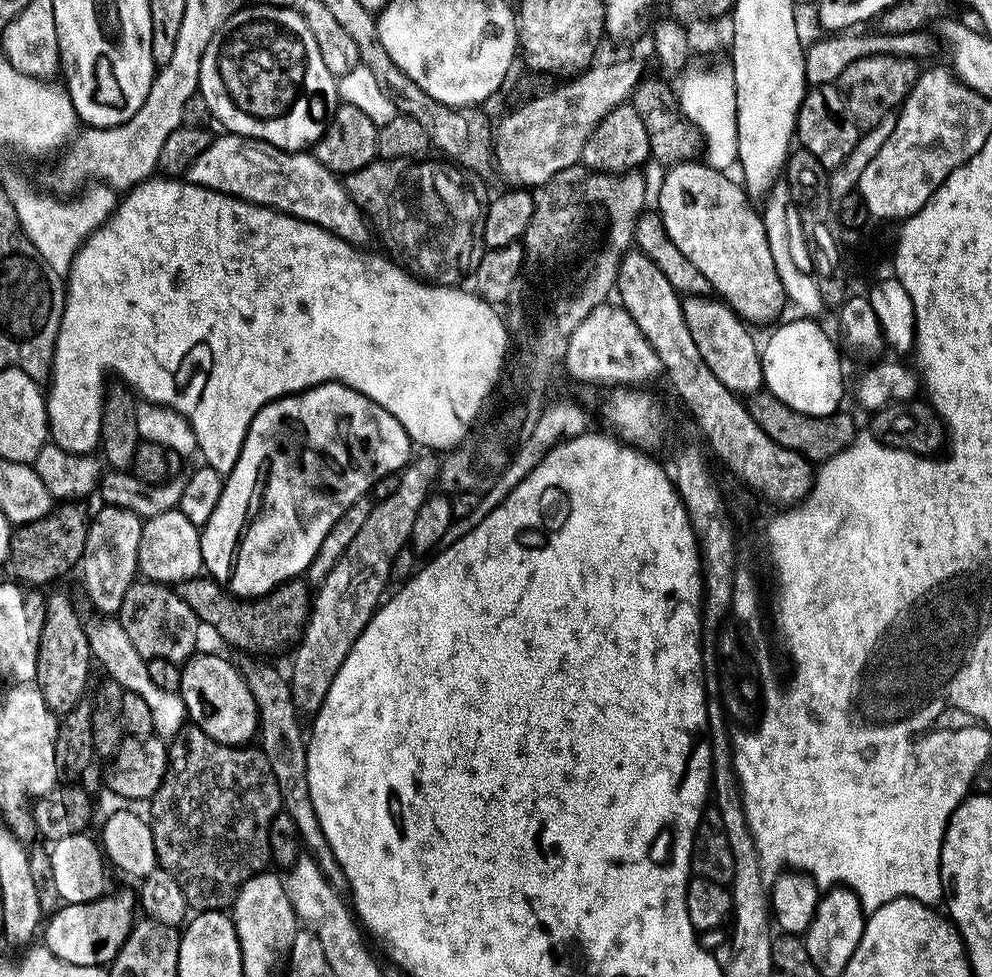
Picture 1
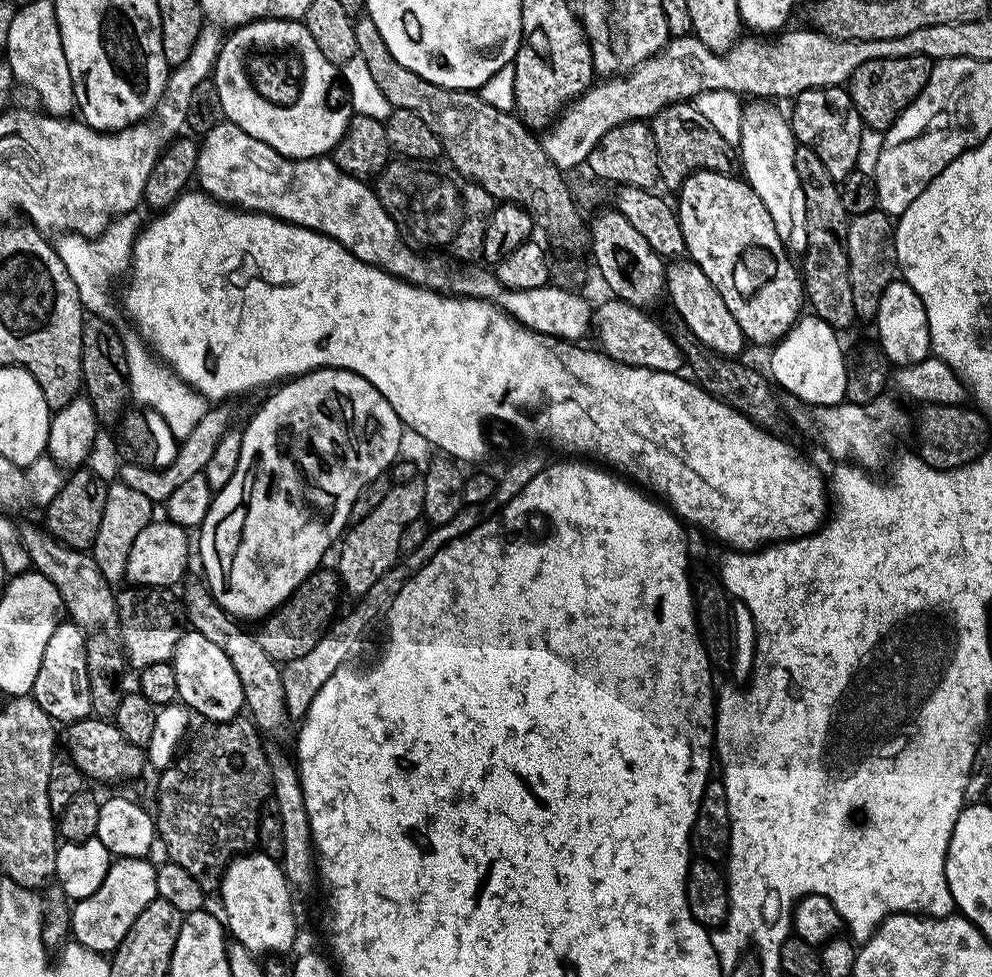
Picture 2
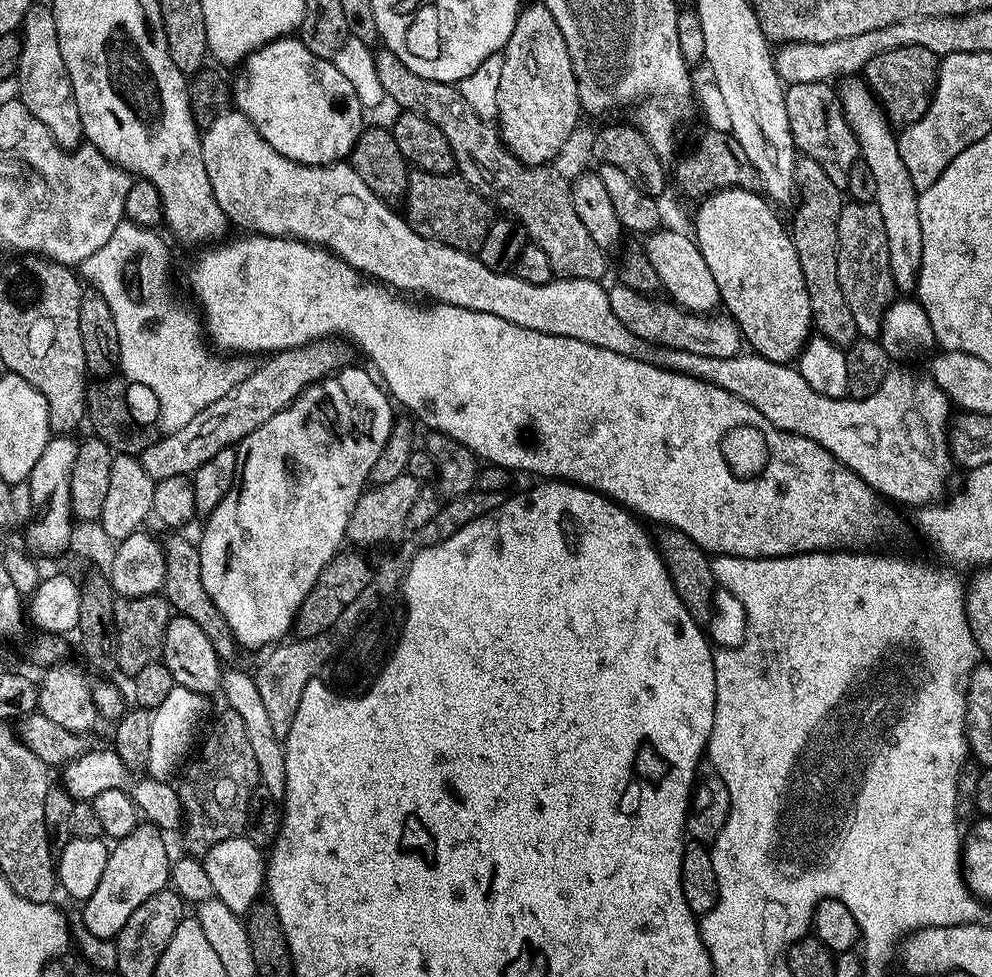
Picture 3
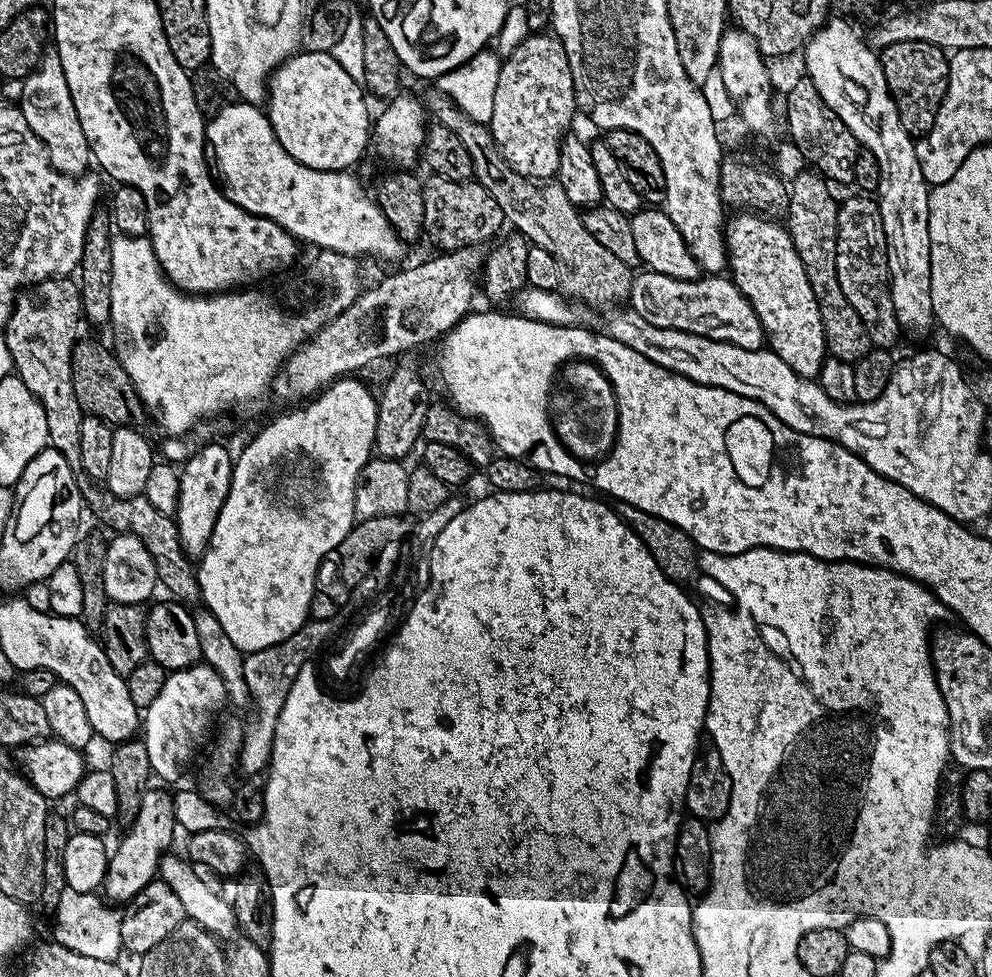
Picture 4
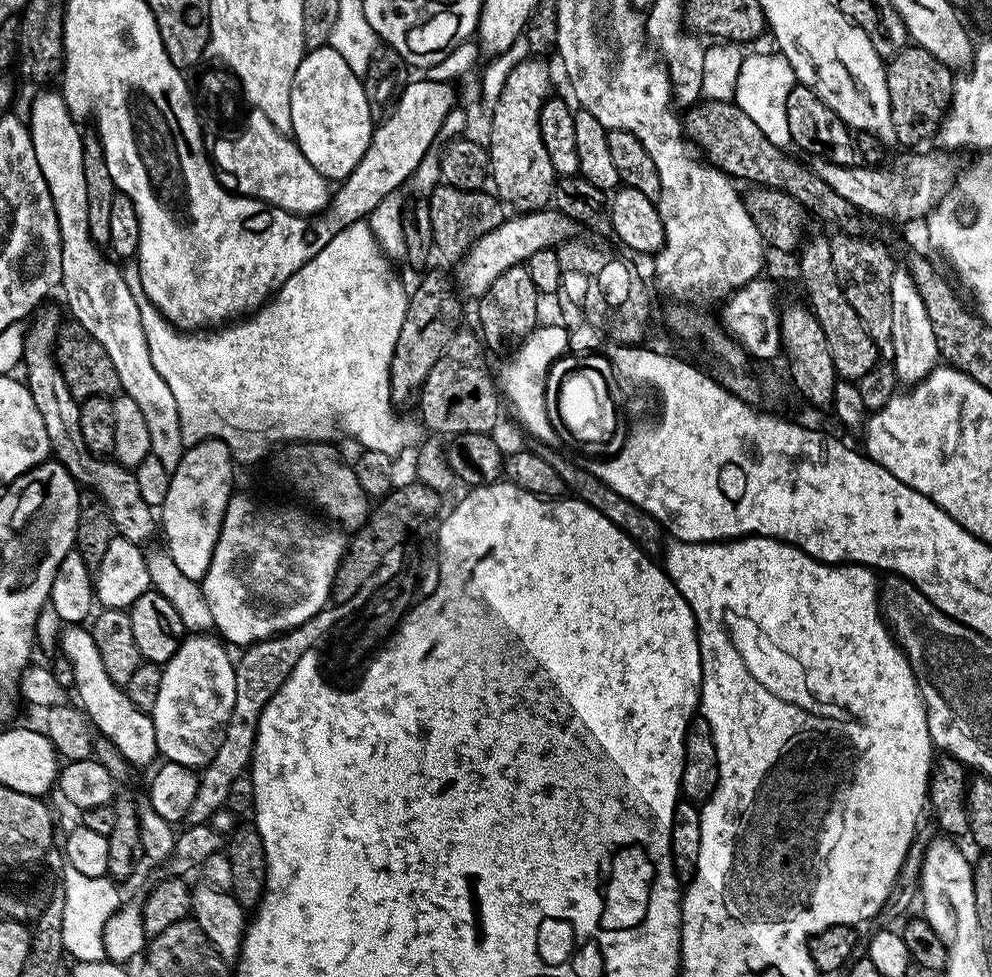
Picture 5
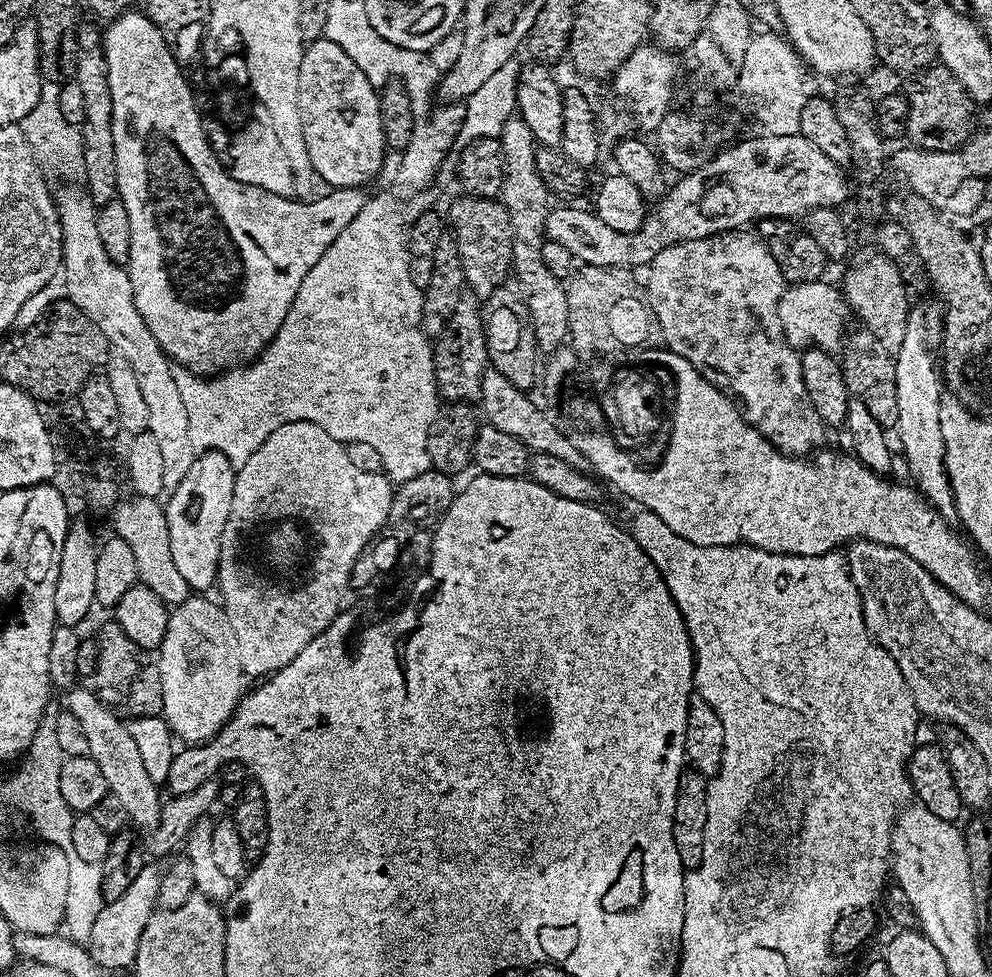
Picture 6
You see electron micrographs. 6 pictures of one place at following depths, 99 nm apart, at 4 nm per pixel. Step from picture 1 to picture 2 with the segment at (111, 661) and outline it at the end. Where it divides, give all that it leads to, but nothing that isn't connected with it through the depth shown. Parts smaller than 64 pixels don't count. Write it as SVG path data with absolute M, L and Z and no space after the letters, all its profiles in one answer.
M28 524L19 529L21 542L29 552L31 567L41 572L54 586L58 586L58 594L62 594L64 612L67 619L79 628L85 630L115 629L116 619L116 592L108 580L102 578L102 570L98 570L98 562L87 551L79 548L68 548L59 544L41 527L35 528Z

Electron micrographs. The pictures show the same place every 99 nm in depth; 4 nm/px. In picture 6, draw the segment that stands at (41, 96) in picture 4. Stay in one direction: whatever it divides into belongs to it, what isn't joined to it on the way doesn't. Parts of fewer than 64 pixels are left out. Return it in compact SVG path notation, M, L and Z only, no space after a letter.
M83 191L64 192L58 196L58 200L64 235L62 275L67 299L87 314L96 323L96 328L106 334L109 345L122 353L130 366L134 366L138 386L150 413L147 432L154 434L163 457L162 486L165 493L173 492L178 482L186 478L187 471L198 455L194 446L190 446L190 425L186 419L182 394L178 394L178 386L174 383L173 365L158 346L154 334L150 334L142 314L138 314L127 267L115 264L106 250L102 250L96 225L97 205Z

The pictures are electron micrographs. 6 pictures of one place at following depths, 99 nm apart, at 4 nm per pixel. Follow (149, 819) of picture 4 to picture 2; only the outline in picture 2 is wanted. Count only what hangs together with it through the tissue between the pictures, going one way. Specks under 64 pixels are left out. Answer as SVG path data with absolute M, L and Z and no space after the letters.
M124 856L113 859L106 878L102 878L102 886L98 886L98 890L94 890L94 894L90 894L90 898L82 898L71 905L72 924L70 936L75 943L101 954L115 952L116 947L122 942L122 938L126 938L126 930L130 930L130 926L134 926L134 918L138 918L138 914L142 914L142 910L146 910L146 906L150 906L150 902L157 899L157 865L155 863L151 864L150 861L151 859L148 858L140 859Z

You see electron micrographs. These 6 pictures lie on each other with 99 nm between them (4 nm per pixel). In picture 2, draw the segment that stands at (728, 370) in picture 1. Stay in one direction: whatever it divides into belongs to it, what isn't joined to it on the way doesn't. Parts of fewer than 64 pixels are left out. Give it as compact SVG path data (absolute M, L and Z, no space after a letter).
M676 258L666 268L666 296L672 299L676 312L682 323L688 327L691 339L699 344L701 349L715 352L717 356L736 358L746 347L746 341L738 322L734 322L734 314L726 302L722 302L722 294L714 290L714 282L702 274L702 270L687 258Z

